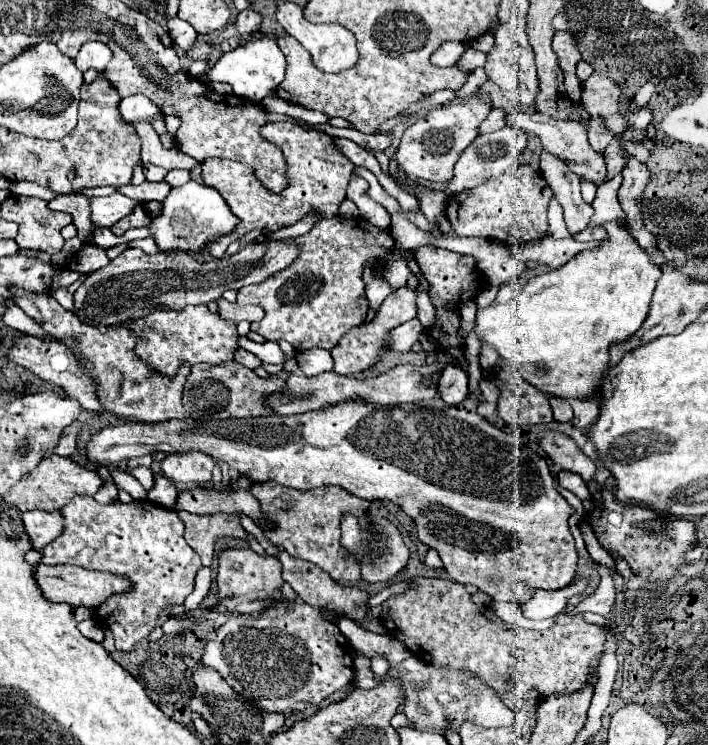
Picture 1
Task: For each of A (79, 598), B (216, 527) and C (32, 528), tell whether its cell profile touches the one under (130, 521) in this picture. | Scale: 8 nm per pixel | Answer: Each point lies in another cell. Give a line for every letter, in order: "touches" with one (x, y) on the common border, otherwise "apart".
A: touches (95, 570)
B: touches (188, 543)
C: touches (56, 535)

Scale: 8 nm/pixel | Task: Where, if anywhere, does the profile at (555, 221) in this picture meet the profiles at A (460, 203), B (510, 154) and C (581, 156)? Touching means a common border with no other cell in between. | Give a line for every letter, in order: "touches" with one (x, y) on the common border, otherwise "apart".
A: touches (547, 216)
B: apart
C: apart

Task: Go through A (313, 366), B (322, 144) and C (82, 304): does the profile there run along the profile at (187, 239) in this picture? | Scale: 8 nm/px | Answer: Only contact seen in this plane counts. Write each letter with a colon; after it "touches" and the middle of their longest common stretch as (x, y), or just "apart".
A: apart
B: touches (228, 208)
C: touches (176, 249)

